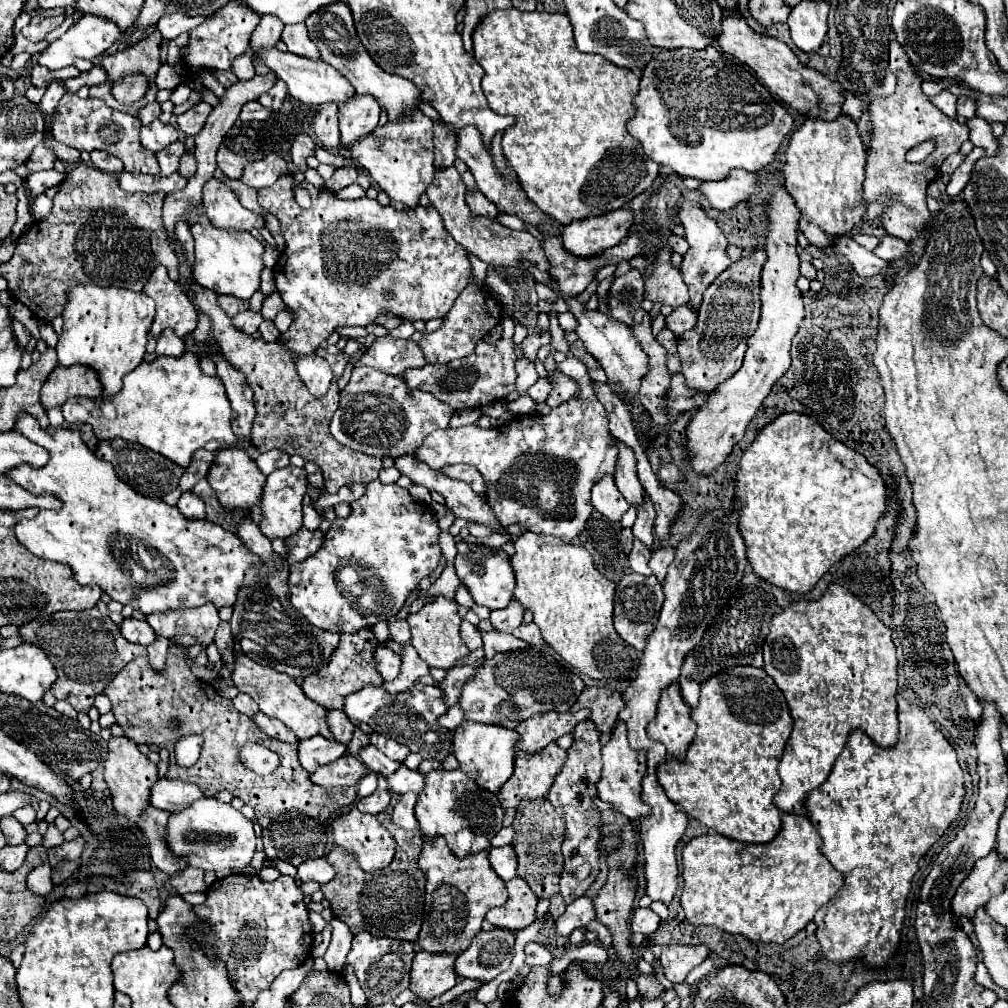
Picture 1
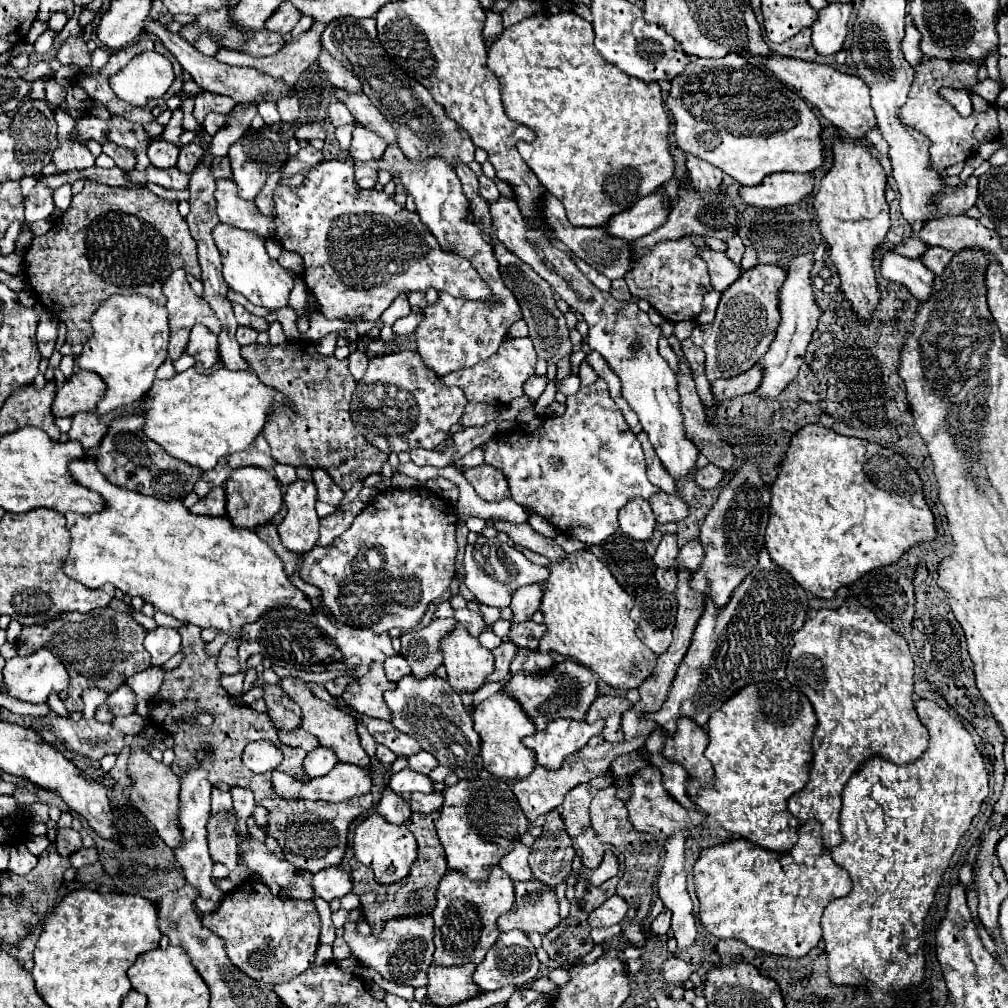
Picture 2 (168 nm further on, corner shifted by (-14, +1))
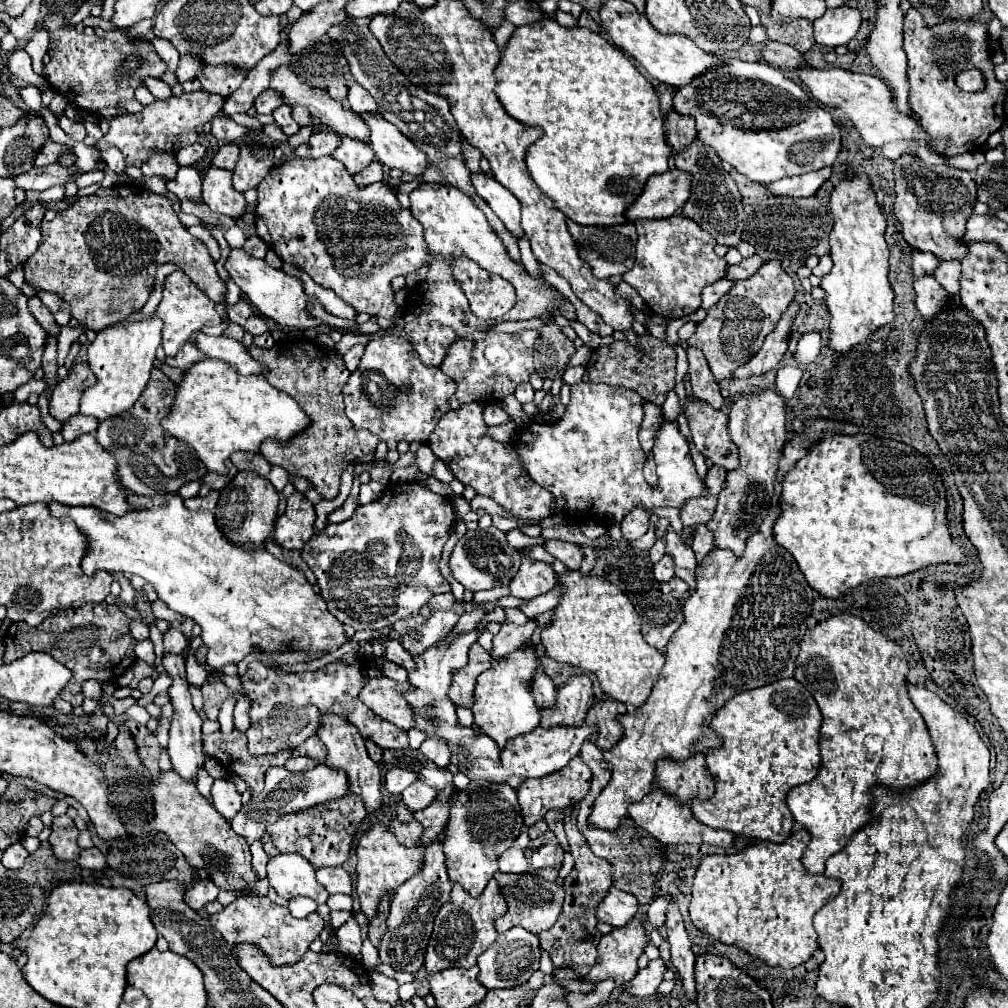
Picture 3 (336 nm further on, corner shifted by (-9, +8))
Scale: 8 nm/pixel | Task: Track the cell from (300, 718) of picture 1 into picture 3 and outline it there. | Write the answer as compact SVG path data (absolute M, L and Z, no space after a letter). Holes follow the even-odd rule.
M326 713L322 715L320 727L318 727L318 737L322 739L322 743L328 749L328 757L326 757L326 765L332 765L332 769L342 769L348 775L348 783L350 783L350 791L360 795L366 803L366 809L372 813L376 809L380 809L382 803L382 793L380 793L380 769L378 765L368 757L366 747L364 747L364 739L358 733L358 729L344 717L338 717L334 713Z

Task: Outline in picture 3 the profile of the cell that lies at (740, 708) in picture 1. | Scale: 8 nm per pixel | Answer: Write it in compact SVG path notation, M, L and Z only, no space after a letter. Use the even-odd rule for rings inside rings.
M780 679L758 689L742 691L734 695L710 721L710 729L722 739L722 745L706 753L706 765L714 777L716 791L710 801L700 801L694 797L690 809L698 821L714 829L724 829L734 835L746 835L750 839L762 839L772 843L782 843L790 837L794 817L786 805L786 793L814 779L820 767L818 737L820 737L822 715L814 697L796 681Z

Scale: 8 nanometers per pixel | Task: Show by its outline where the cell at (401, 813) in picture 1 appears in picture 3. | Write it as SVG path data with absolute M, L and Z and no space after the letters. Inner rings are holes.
M416 781L414 785L410 785L410 787L404 789L402 801L404 801L404 805L406 805L412 813L416 813L416 811L428 807L428 805L436 799L436 795L438 795L436 789L432 789L430 785L424 785L422 781Z

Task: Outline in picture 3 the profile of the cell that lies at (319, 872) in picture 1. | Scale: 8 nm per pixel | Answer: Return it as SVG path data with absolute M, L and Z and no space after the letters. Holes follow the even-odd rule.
M342 867L316 869L316 879L328 893L346 893L346 895L352 893L350 873Z

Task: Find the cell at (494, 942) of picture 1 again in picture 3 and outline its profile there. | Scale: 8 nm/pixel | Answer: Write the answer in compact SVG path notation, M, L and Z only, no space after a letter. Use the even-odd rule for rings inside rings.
M512 927L510 931L496 937L494 945L490 945L480 957L478 957L478 981L486 989L504 989L504 987L518 987L524 985L530 975L538 969L540 961L540 945L538 937L534 933L528 933L522 927Z

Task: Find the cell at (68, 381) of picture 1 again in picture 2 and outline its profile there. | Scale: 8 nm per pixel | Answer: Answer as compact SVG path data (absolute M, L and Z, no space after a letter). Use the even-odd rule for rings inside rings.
M75 370L75 374L57 390L53 400L53 416L73 416L77 412L93 412L105 394L105 382L89 370Z

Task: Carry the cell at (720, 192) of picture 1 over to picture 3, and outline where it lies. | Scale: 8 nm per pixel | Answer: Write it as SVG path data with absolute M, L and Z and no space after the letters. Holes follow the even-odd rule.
M830 167L810 171L804 175L792 175L784 177L780 181L774 181L766 187L772 195L788 195L788 197L810 197L818 191L818 187L830 177Z

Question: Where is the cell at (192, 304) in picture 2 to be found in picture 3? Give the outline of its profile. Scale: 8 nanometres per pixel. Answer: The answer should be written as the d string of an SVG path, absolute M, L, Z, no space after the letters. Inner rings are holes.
M174 271L164 279L164 291L162 291L162 301L156 309L156 315L164 321L162 329L162 347L166 355L174 357L184 343L190 339L192 333L206 325L220 325L220 315L214 311L214 303L186 277L182 271Z

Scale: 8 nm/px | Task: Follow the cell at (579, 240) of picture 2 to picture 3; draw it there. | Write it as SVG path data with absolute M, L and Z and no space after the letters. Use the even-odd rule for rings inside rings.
M566 219L566 225L568 225L568 231L578 245L578 253L580 253L582 261L586 261L590 265L594 277L608 279L612 275L624 275L626 271L630 271L630 265L634 265L636 229L632 223L596 227L596 225L578 225L578 223Z

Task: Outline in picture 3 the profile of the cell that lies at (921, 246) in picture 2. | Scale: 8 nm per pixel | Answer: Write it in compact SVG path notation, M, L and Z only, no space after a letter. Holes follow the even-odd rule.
M910 247L910 255L912 255L914 275L926 275L926 273L932 275L932 271L938 267L938 257L934 253Z

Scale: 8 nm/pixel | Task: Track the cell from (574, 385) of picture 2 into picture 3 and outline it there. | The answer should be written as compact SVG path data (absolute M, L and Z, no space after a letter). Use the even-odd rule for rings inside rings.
M572 367L572 369L566 369L566 373L564 373L564 377L562 377L562 383L574 385L574 383L582 381L582 375L584 375L584 373L586 373L584 367Z

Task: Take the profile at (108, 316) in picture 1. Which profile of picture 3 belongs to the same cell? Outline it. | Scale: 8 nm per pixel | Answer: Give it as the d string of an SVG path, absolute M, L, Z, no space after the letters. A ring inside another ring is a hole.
M152 313L140 321L120 321L96 333L96 339L86 349L86 357L98 381L94 387L82 393L80 413L104 421L122 413L124 409L130 409L130 405L138 401L150 379L150 371L156 361L156 349L162 343L162 325L164 323L156 317L156 313Z

